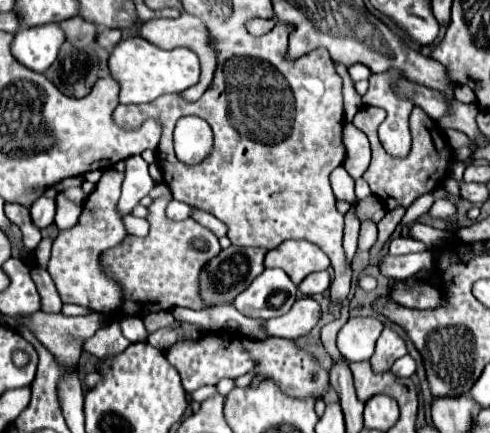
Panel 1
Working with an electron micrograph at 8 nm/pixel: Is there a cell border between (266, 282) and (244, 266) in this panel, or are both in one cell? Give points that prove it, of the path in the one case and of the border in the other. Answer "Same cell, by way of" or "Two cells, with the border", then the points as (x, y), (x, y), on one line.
Two cells, with the border (233, 303), (235, 297), (241, 291), (244, 291), (253, 282), (253, 279), (264, 271), (264, 268)

